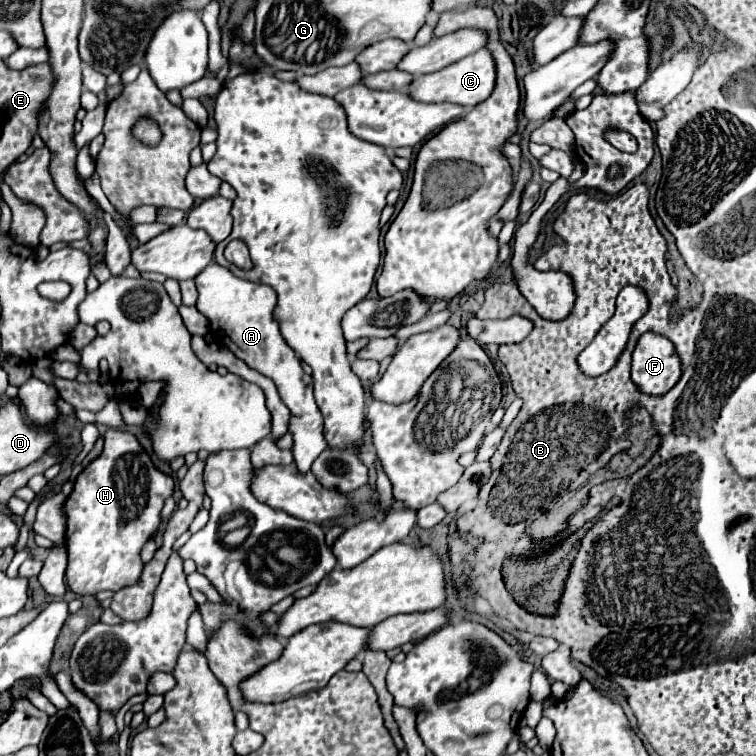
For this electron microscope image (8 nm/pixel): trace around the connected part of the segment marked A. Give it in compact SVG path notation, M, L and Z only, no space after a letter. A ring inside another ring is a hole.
M217 263L207 265L207 269L195 277L195 283L199 291L197 309L209 319L209 329L215 341L275 383L281 401L291 413L289 433L293 437L291 453L295 465L301 473L307 473L311 463L323 449L327 449L327 441L323 439L323 417L313 399L313 379L303 371L299 359L295 359L295 353L287 347L287 343L283 343L279 321L273 315L277 305L275 291L269 285L239 279Z

